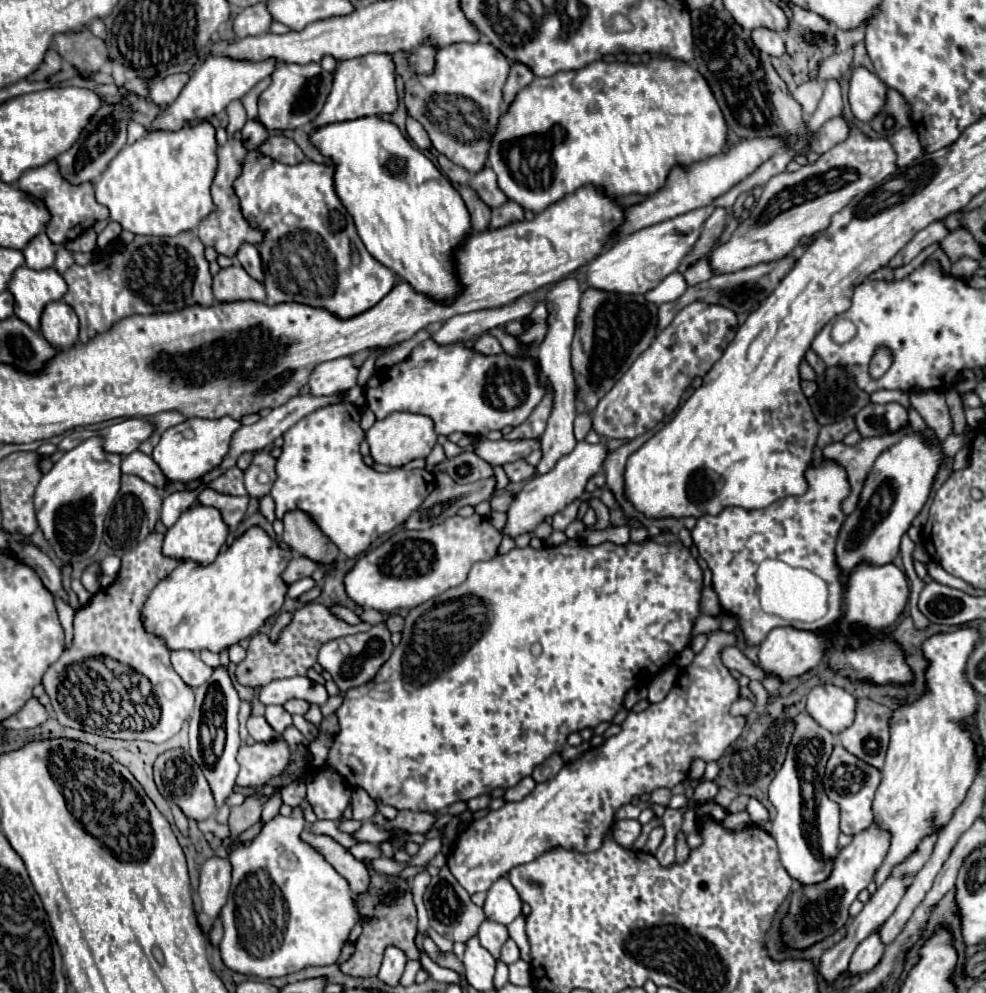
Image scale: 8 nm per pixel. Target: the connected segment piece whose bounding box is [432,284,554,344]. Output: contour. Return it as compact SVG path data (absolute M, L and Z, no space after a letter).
M554 284L538 288L530 294L524 294L522 298L516 298L512 304L506 304L506 306L500 306L500 308L458 314L458 316L446 320L444 326L432 338L438 344L452 344L452 342L462 342L464 344L466 340L472 340L472 338L488 332L490 328L504 326L504 324L514 322L514 320L522 320L530 314L530 310L534 310L534 306L538 302L542 302L546 298L546 292L552 286Z

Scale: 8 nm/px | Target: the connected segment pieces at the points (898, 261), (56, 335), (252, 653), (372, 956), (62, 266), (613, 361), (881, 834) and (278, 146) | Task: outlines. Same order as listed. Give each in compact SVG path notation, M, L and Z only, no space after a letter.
M938 220L938 222L928 224L924 230L916 232L916 236L890 260L888 266L898 268L898 266L902 266L902 264L908 264L922 248L926 248L926 246L932 244L932 242L940 242L942 238L946 238L946 234L948 234L948 230L946 230L944 220Z
M50 302L44 308L40 332L54 348L66 350L78 340L78 316L66 302Z
M316 602L304 604L300 610L294 612L292 622L286 626L286 630L282 632L282 636L276 644L272 644L266 634L254 634L252 636L250 646L248 646L248 656L236 668L236 678L240 684L252 686L252 688L262 688L276 678L304 676L316 664L316 654L318 654L322 644L326 644L332 638L366 632L370 628L372 626L368 622L360 622L360 624L352 626L352 624L340 620L338 616L334 616L330 612L330 608L326 608L322 604L316 604Z
M374 874L370 888L366 894L360 894L356 898L358 912L364 916L364 930L360 938L356 940L356 952L348 962L344 962L340 968L344 974L350 976L376 976L382 954L386 946L398 946L406 952L410 960L418 960L418 950L414 946L414 936L416 936L416 908L412 902L412 892L410 886L404 878L394 878L394 876L384 876L384 874Z
M60 248L60 250L58 250L58 254L56 254L54 268L56 268L60 274L64 274L64 272L66 272L66 268L68 268L68 266L72 266L72 264L74 264L74 256L72 256L66 248Z
M588 288L580 300L576 332L572 342L572 368L578 390L578 404L592 412L600 398L622 378L632 362L656 338L658 306L646 302L642 294L610 294Z
M874 822L866 830L858 832L854 840L840 850L838 858L834 860L834 870L826 882L806 888L802 886L790 896L790 912L782 920L784 942L792 948L808 948L816 940L822 940L838 930L848 920L848 908L856 900L858 892L868 888L868 884L872 882L878 866L886 858L888 848L890 834L886 834L886 830L878 828Z
M272 134L266 142L256 146L260 154L266 154L268 158L282 162L282 164L298 164L304 160L304 152L296 146L294 140L286 138L284 134Z

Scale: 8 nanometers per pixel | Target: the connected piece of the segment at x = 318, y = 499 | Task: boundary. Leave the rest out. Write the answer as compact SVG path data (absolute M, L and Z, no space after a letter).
M350 402L332 404L308 414L282 434L282 454L276 460L276 482L270 496L276 504L276 518L288 510L308 512L322 532L348 558L362 554L376 538L404 524L406 518L434 490L434 474L428 470L376 472L364 464L360 442L366 432L360 428L360 410Z

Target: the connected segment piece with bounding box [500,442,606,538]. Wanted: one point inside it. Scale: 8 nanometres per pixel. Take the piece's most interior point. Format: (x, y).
(544, 495)

